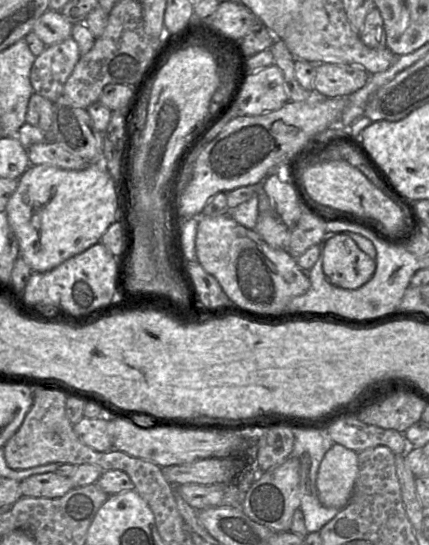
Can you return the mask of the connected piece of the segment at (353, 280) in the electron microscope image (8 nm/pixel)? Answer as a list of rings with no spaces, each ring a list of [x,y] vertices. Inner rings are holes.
[[[336,234],[318,244],[323,252],[323,271],[330,283],[343,289],[357,289],[374,275],[376,261],[347,235]]]

